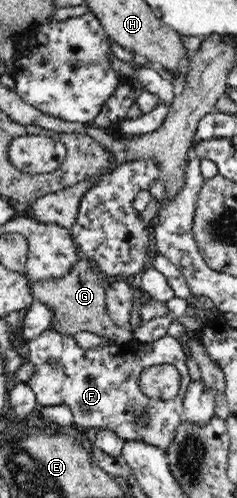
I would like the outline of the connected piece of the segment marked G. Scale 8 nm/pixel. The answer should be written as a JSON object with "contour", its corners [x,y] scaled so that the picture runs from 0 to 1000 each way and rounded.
{"contour":[[[342,514],[270,558],[148,566],[131,576],[139,598],[228,627],[215,663],[304,677],[380,669],[414,679],[460,681],[464,691],[532,691],[565,681],[565,669],[540,657],[498,657],[468,645],[443,612],[443,558],[397,544],[388,526],[359,516]]]}

